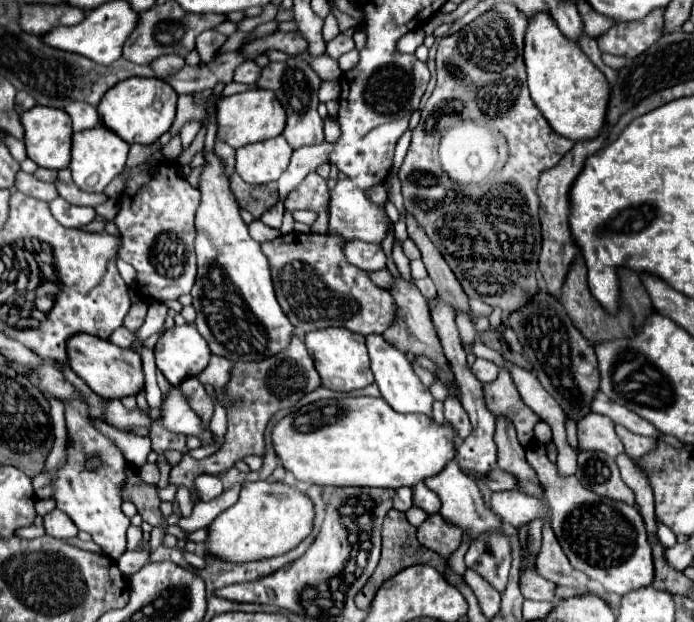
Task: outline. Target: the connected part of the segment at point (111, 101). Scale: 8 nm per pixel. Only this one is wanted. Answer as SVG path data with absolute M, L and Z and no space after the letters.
M127 78L119 82L111 90L105 92L101 104L97 106L101 122L115 130L127 144L151 144L165 134L173 120L175 120L175 106L177 106L177 92L159 78Z

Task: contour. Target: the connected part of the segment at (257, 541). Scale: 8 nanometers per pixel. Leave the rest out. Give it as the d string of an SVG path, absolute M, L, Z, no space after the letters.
M257 480L243 486L239 502L221 512L209 526L207 550L231 562L249 562L289 552L313 530L315 504L299 488L287 482Z

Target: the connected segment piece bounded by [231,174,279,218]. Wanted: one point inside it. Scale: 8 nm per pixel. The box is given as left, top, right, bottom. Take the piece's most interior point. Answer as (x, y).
(256, 199)

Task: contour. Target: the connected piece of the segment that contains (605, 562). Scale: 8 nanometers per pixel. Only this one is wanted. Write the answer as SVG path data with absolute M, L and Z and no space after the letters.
M539 440L527 446L527 462L547 488L545 500L551 508L551 526L573 568L597 580L611 602L618 606L625 594L651 586L653 558L639 510L625 502L601 498L591 490L585 490L575 476L561 476L557 464L547 458L545 444Z

